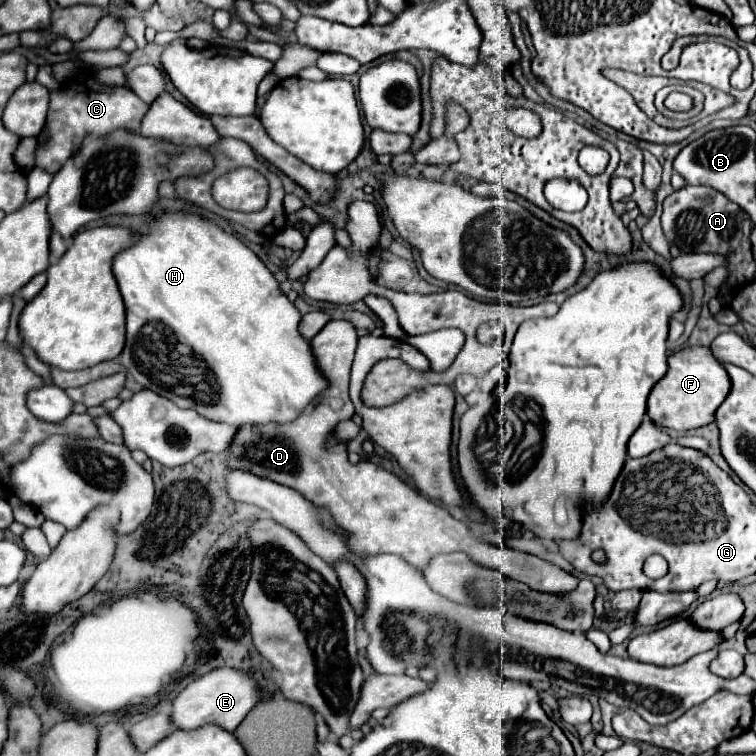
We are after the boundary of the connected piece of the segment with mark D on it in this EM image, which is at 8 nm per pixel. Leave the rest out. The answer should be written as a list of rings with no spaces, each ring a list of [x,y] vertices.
[[[333,319],[311,339],[311,347],[319,369],[329,379],[329,389],[325,391],[325,401],[315,399],[293,423],[279,425],[255,425],[237,431],[227,457],[231,469],[243,469],[259,477],[283,483],[299,491],[305,499],[315,503],[315,507],[325,507],[335,519],[337,527],[345,533],[345,543],[351,547],[353,555],[381,555],[393,553],[411,563],[419,573],[427,563],[441,553],[465,551],[471,561],[487,569],[497,569],[505,577],[521,581],[535,591],[543,593],[567,593],[577,587],[577,577],[563,571],[561,567],[543,561],[535,555],[515,551],[509,547],[499,547],[483,543],[469,535],[463,521],[455,519],[447,509],[425,499],[419,491],[403,483],[393,473],[383,467],[359,461],[351,465],[347,459],[347,445],[337,443],[335,447],[327,443],[339,421],[349,419],[353,403],[349,399],[349,375],[357,349],[357,331],[345,319]]]

